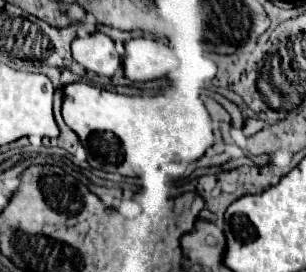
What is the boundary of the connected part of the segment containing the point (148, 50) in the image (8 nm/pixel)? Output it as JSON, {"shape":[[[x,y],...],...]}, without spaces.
{"shape":[[[135,38],[125,44],[125,76],[133,82],[149,82],[169,72],[171,50],[151,38]]]}

